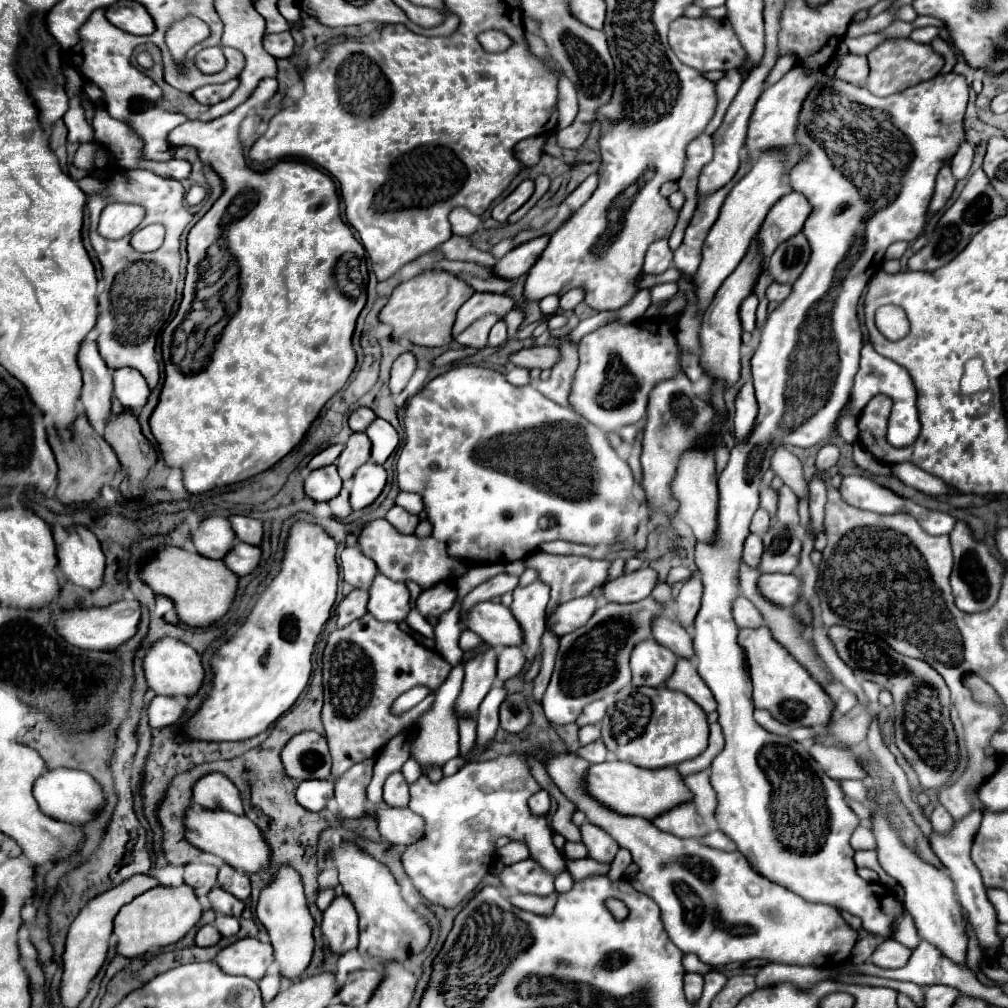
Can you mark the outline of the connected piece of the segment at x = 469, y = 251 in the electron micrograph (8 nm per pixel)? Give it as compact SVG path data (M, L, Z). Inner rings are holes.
M452 236L448 242L444 242L444 246L440 246L444 258L448 260L464 260L464 262L476 262L476 264L486 264L486 266L494 266L496 258L492 260L490 252L482 252L474 246L470 246L468 238L462 236Z

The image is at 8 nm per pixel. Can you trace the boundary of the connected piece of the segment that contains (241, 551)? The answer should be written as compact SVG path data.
M236 542L236 546L232 546L232 550L228 550L228 554L224 556L222 562L236 576L246 576L260 562L260 548L258 546L248 546L244 542Z

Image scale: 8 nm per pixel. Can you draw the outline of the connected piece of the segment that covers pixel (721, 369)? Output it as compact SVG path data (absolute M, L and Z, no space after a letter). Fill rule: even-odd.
M758 240L750 246L748 254L744 260L738 264L738 268L726 278L726 282L718 288L714 294L710 306L706 308L702 316L702 326L700 326L700 344L702 344L702 356L700 356L700 366L704 368L706 376L714 378L722 386L732 386L740 380L740 336L742 336L742 326L738 318L738 308L746 296L752 294L756 278L760 274L760 254L758 254Z

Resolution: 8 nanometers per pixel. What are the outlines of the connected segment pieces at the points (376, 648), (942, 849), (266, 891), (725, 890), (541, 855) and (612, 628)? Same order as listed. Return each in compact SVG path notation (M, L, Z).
M364 614L364 618L356 618L348 626L334 630L328 636L322 662L322 722L334 762L334 778L342 776L352 764L380 752L384 744L408 724L416 724L418 716L426 712L434 700L434 694L428 694L414 708L394 716L392 702L400 694L414 686L426 686L434 692L452 670L452 666L436 650L418 644L410 634L402 632L396 622L380 622L372 618L372 614Z
M974 810L972 814L968 814L964 820L956 822L952 832L950 834L936 834L932 832L932 850L934 854L940 858L940 862L948 868L950 872L950 878L954 882L954 890L958 894L958 902L962 904L962 908L968 912L968 918L970 918L970 924L982 944L982 950L986 952L986 956L996 956L996 946L1002 946L1002 940L1000 936L996 934L996 926L998 926L998 920L996 920L996 912L992 908L992 904L988 902L986 898L986 888L984 888L984 882L982 882L982 876L980 876L980 870L976 868L976 864L972 862L970 858L970 846L972 846L972 840L980 828L980 822L982 822L982 814L978 810Z
M280 866L278 872L268 882L268 886L262 888L260 898L258 898L258 906L256 906L256 916L272 940L274 958L278 962L280 976L290 982L298 980L312 960L314 920L312 920L308 906L306 906L302 878L296 870L292 870L292 866Z
M546 754L546 770L550 778L558 784L558 788L578 806L584 810L588 820L612 834L612 838L622 846L628 848L632 860L638 864L638 874L632 878L636 890L654 898L660 906L662 920L670 940L684 952L696 954L704 964L710 966L726 966L738 960L772 960L780 964L798 964L798 966L824 966L832 968L834 964L846 962L850 958L850 950L854 948L858 934L852 930L840 912L828 904L812 904L800 898L798 894L790 892L788 888L770 882L768 878L754 872L748 860L736 852L722 852L700 844L696 838L676 838L672 834L664 834L656 830L650 820L640 816L622 816L616 814L594 798L584 794L584 774L590 762L576 756L576 754Z
M520 754L498 756L488 762L468 762L460 772L454 776L444 776L438 782L432 782L428 776L420 776L410 786L410 804L408 808L424 818L424 838L420 842L408 846L400 860L404 872L412 880L414 888L424 896L426 902L442 906L442 908L456 908L468 894L472 894L482 878L488 874L492 864L498 860L496 856L496 840L502 836L512 841L524 842L529 850L530 857L540 863L542 868L552 872L554 876L566 870L562 854L556 850L552 842L552 830L547 818L534 816L528 808L528 798L538 792L540 786L530 774L530 766Z
M652 598L634 604L604 604L582 628L562 636L542 702L546 718L554 724L576 722L586 704L620 692L632 680L628 668L632 646L650 638L650 620L662 612L664 608Z

